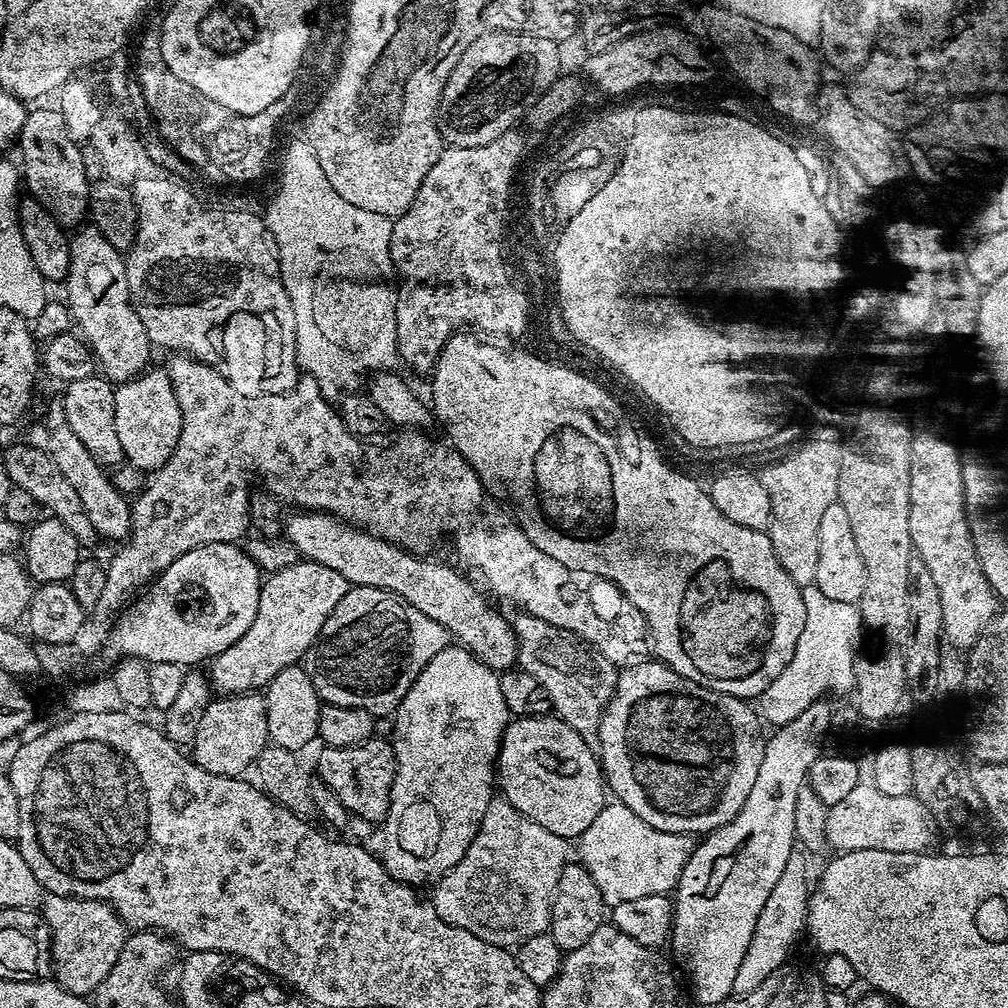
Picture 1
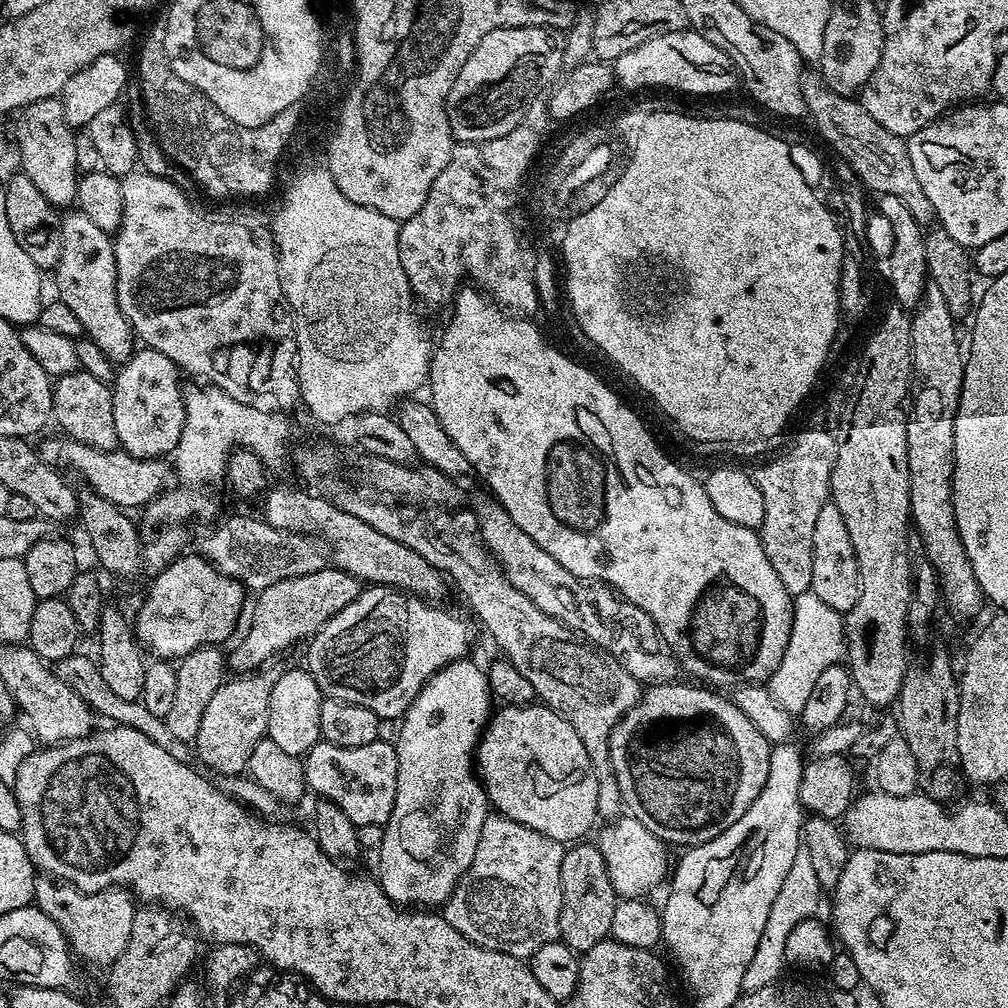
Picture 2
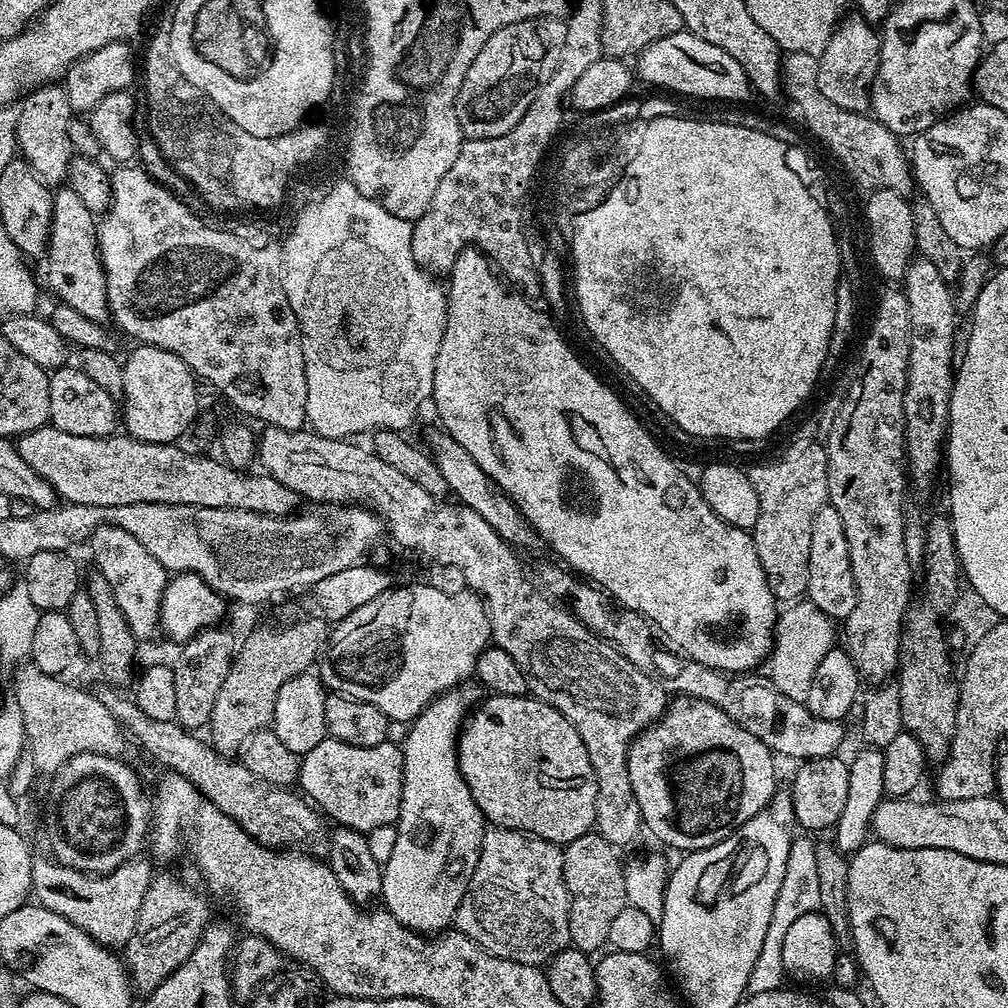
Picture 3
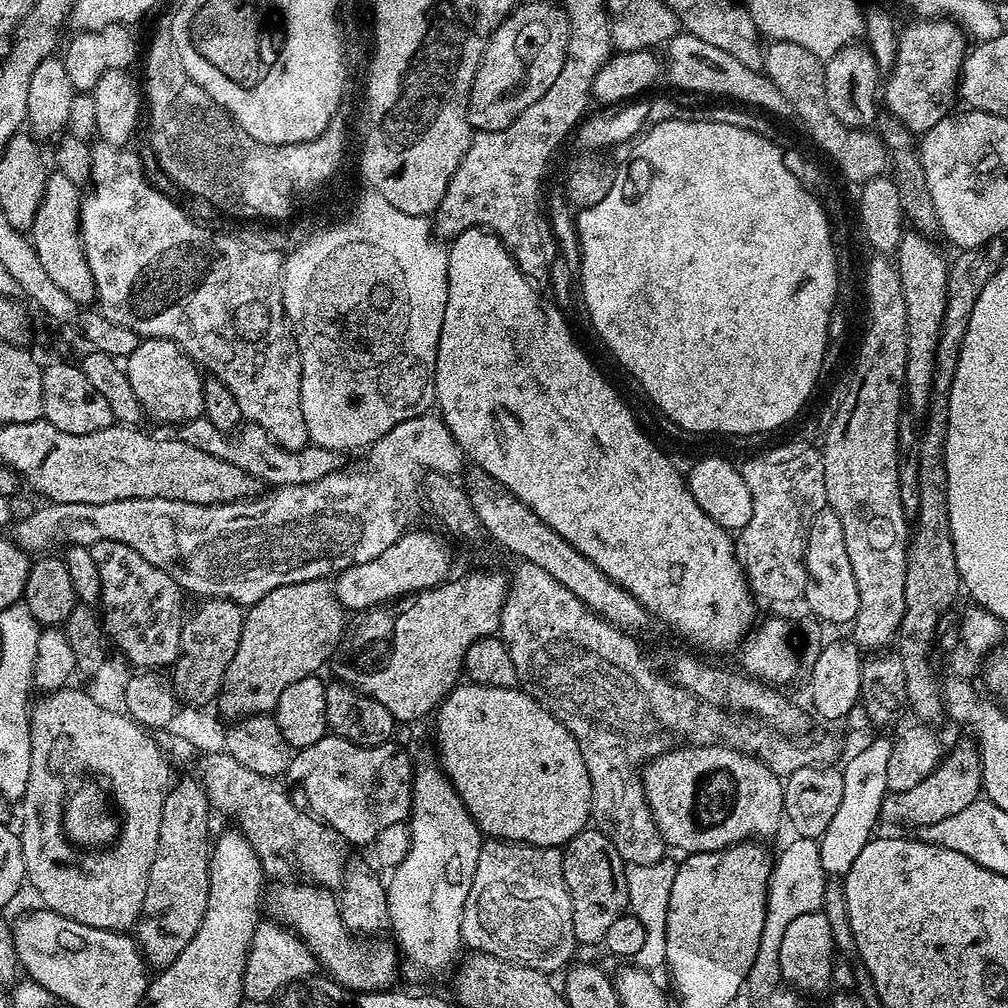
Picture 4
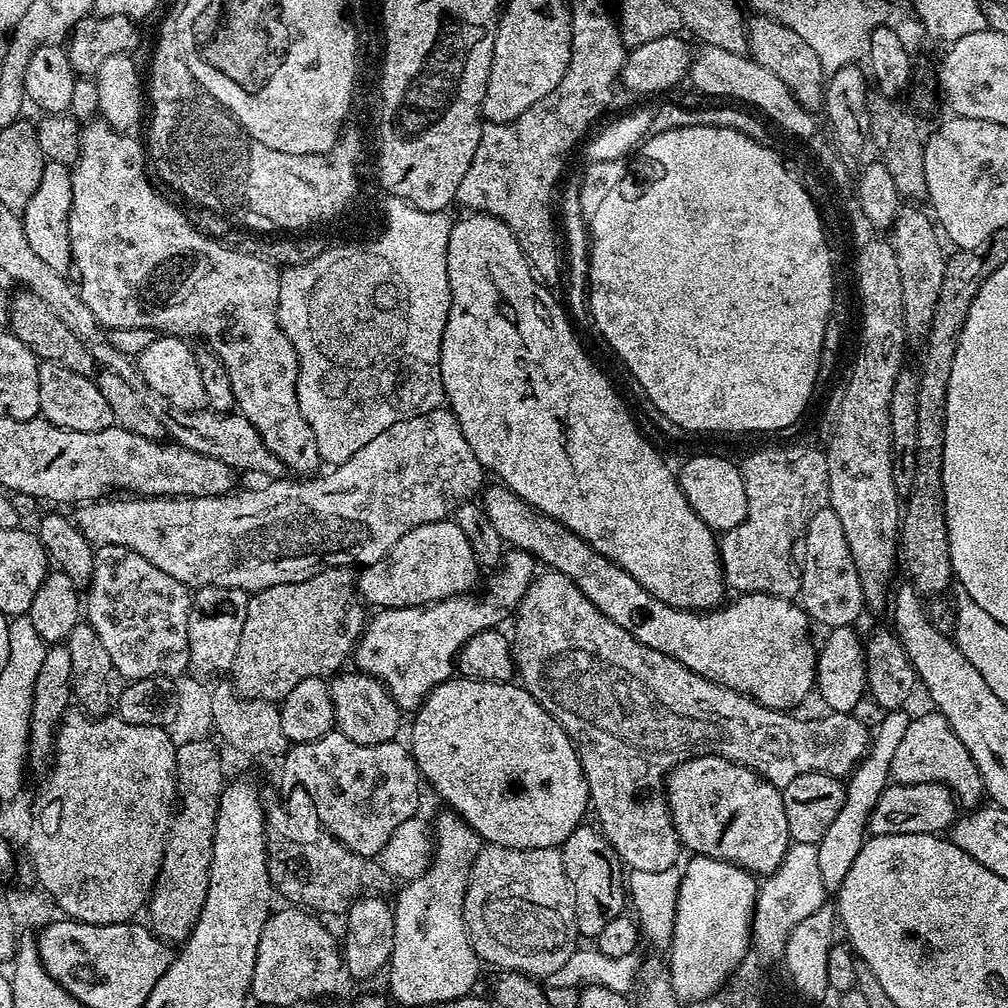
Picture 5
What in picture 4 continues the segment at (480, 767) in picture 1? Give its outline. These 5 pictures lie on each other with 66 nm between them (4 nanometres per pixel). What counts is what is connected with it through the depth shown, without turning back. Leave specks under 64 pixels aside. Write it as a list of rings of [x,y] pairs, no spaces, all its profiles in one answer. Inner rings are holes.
[[[435,763],[432,764],[415,765],[410,813],[411,844],[400,864],[391,869],[392,881],[389,879],[386,887],[388,923],[391,931],[396,931],[394,938],[403,959],[405,956],[409,966],[416,972],[428,971],[432,976],[440,976],[447,968],[455,969],[462,956],[462,951],[460,952],[462,910],[470,894],[470,886],[474,882],[474,870],[478,866],[482,833],[448,777]]]

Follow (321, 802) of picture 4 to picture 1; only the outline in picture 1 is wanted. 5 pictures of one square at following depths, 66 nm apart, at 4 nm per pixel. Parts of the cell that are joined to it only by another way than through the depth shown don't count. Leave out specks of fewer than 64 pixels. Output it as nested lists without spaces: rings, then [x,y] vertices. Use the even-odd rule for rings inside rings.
[[[373,738],[358,746],[325,747],[323,751],[320,756],[319,779],[330,786],[338,798],[342,798],[342,806],[346,806],[351,815],[373,822],[383,821],[388,814],[392,783],[396,777],[396,755],[391,743],[384,738]]]

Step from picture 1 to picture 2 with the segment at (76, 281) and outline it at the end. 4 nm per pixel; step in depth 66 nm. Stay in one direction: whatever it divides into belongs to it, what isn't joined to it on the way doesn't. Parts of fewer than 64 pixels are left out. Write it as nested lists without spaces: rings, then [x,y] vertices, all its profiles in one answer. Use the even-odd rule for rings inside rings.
[[[78,210],[69,211],[62,219],[62,258],[55,266],[54,275],[56,288],[60,291],[57,292],[58,298],[66,302],[66,306],[70,306],[70,311],[78,317],[83,335],[92,340],[106,358],[114,362],[130,359],[134,351],[134,333],[126,314],[122,314],[122,306],[118,306],[113,237]]]

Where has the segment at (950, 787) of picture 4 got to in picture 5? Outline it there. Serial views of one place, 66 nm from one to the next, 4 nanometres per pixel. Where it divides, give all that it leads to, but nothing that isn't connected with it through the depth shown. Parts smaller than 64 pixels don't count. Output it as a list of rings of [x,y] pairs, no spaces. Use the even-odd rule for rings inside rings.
[[[889,783],[868,816],[867,831],[873,836],[886,834],[944,834],[958,819],[958,801],[947,784]]]

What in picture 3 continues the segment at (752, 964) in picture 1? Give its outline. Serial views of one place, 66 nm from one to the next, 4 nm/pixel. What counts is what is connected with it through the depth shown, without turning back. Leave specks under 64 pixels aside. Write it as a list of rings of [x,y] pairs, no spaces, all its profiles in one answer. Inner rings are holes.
[[[804,836],[793,837],[790,855],[787,859],[786,875],[782,880],[778,899],[774,902],[769,929],[766,930],[766,937],[765,941],[762,942],[761,953],[758,956],[758,961],[754,962],[754,968],[748,979],[748,992],[750,994],[766,993],[783,985],[786,971],[782,962],[782,944],[784,944],[787,929],[803,914],[808,914],[819,909],[818,866],[815,861],[816,844],[811,837]]]

